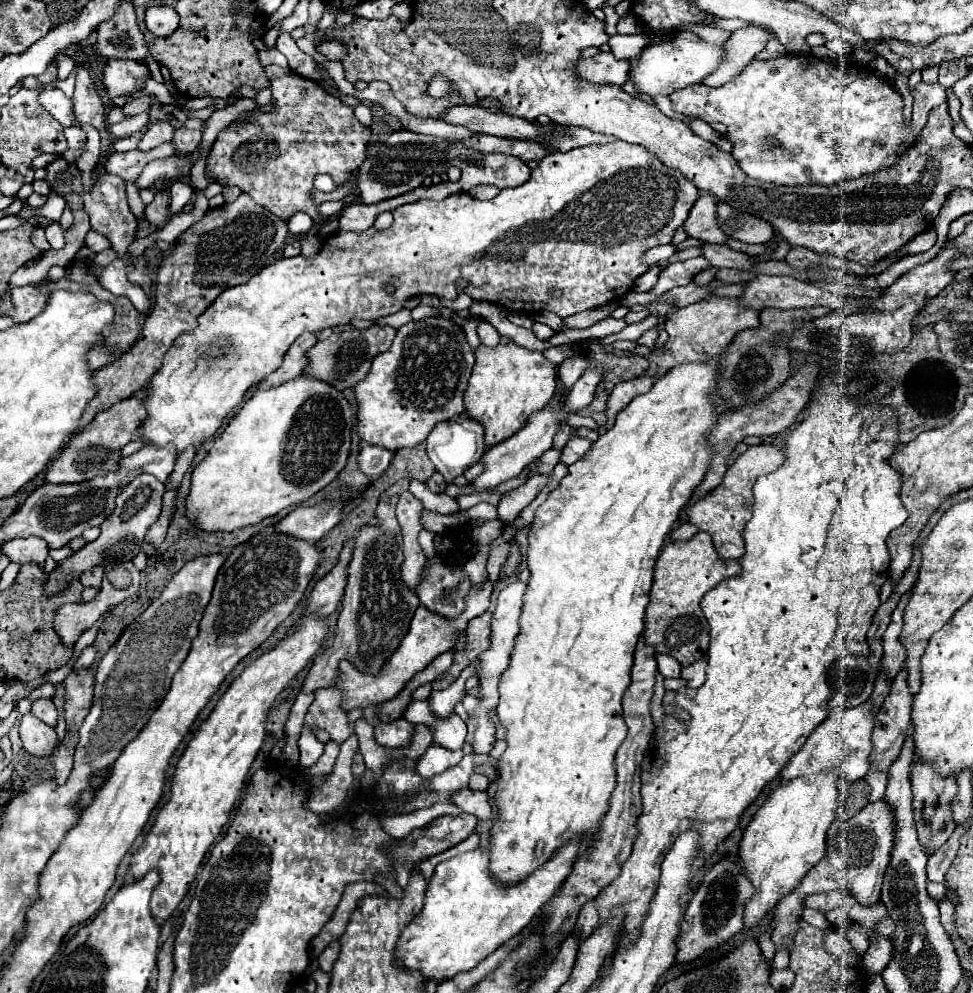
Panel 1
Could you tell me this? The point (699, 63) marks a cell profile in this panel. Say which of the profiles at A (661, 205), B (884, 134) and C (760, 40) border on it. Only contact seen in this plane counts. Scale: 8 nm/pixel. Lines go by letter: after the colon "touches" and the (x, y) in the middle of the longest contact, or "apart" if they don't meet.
A: apart
B: touches (684, 87)
C: touches (719, 65)

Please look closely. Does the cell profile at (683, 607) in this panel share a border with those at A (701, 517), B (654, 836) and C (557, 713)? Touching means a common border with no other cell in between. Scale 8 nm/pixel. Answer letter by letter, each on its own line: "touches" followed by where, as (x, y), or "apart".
A: touches (715, 547)
B: touches (702, 610)
C: touches (651, 586)

